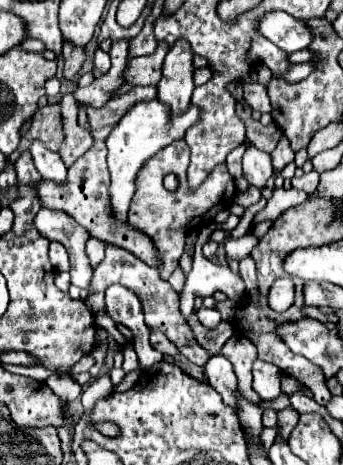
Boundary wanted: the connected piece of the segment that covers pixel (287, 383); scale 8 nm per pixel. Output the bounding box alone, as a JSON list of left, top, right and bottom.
[281,374,301,394]

